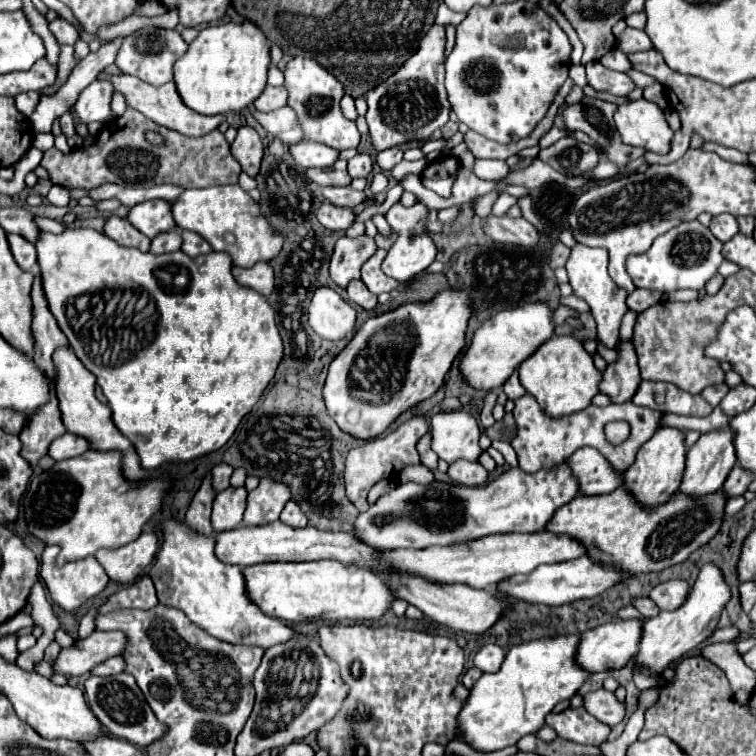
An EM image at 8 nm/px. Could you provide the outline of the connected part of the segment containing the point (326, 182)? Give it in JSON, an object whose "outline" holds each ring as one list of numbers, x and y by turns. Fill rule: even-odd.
{"outline":[[338,159,332,169,328,171,322,171,322,169,308,169,306,171,306,177,316,181,318,185,322,187,346,187,352,183,352,177,348,175,348,169,346,169,346,161,344,159]]}

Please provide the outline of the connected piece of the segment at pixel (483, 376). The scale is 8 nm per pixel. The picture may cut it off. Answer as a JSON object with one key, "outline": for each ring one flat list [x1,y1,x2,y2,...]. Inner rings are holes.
{"outline":[[544,303,522,305,518,309,506,309,502,313,496,313,492,319,488,319,482,327,476,329,470,345,460,357,458,369,462,381,478,391,502,387,510,377,510,373,520,365,520,361,530,357,538,349,538,345,548,341,552,335,554,335,552,313]]}

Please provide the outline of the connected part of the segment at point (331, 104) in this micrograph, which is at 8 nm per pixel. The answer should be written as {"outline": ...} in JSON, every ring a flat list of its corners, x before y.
{"outline":[[294,57,288,65,286,65,286,89,290,93,288,97,288,107,292,107,296,111,296,117,300,121,302,127,302,141,316,141,316,143,324,143,328,147,334,149,348,149,348,147,356,147,360,143,360,133,356,129,356,123,346,119,340,111,340,99,344,95,344,87,340,81,336,81,334,75,330,75,326,69,322,69,322,65,318,65,312,59,302,59,302,57]]}

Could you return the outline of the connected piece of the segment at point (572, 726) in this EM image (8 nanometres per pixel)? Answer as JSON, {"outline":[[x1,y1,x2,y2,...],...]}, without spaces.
{"outline":[[568,707,560,713,550,713,546,725,550,725,558,737,584,745,600,745,610,733,610,727,592,717,584,707]]}

